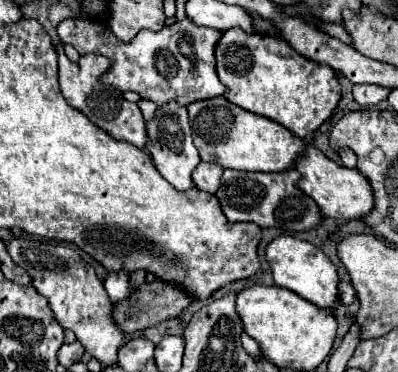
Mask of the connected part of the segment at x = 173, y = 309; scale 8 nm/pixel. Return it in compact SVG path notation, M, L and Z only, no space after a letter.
M152 281L142 283L126 301L116 303L112 319L120 331L134 333L166 319L176 319L188 305L192 305L192 299L184 291L162 281Z

